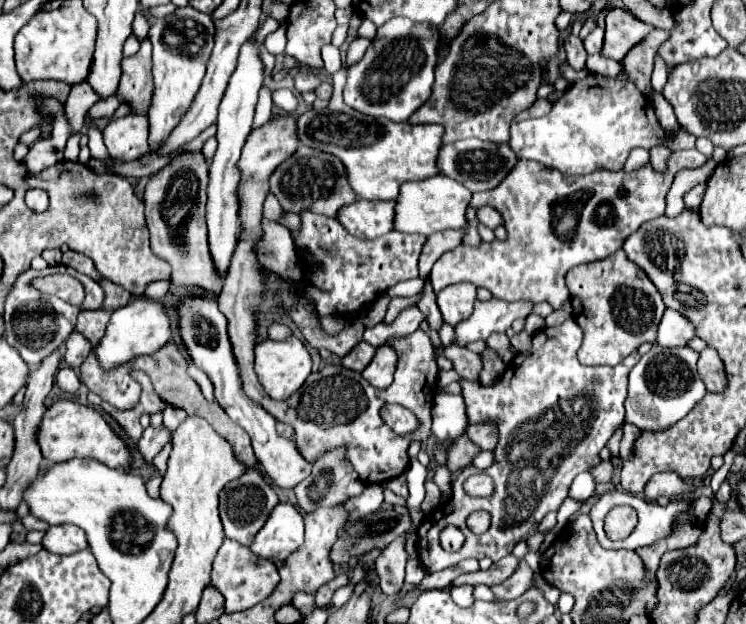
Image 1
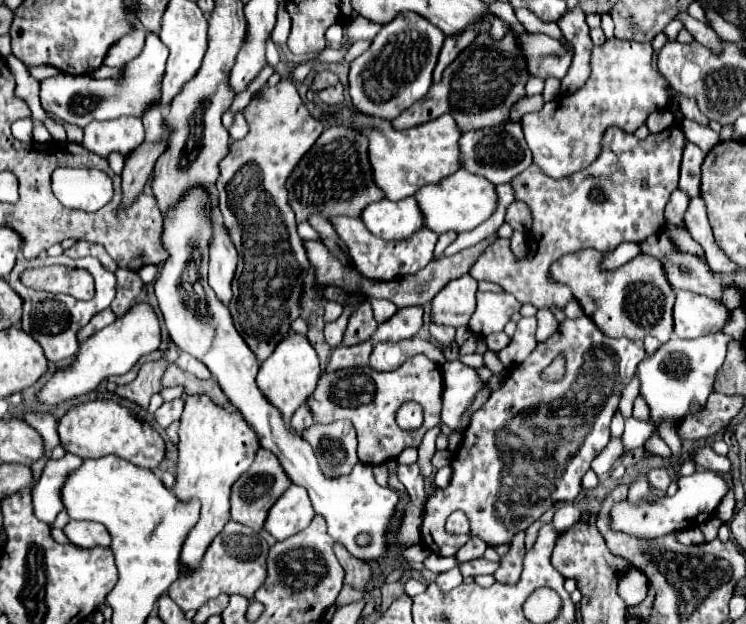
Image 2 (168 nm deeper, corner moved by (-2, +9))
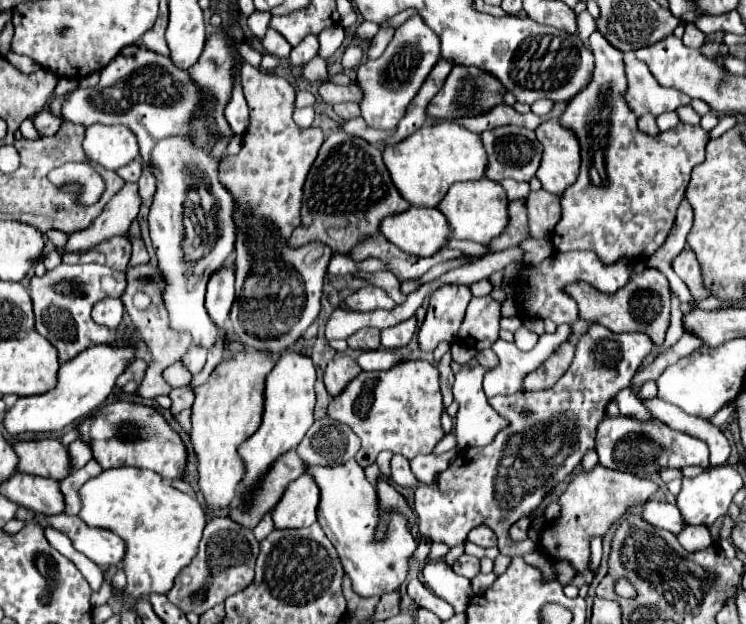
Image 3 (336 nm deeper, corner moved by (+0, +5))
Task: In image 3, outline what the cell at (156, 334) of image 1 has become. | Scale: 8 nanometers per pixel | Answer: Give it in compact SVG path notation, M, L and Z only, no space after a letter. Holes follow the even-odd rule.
M117 345L117 347L89 347L75 359L67 361L59 369L59 383L53 391L43 395L19 397L17 403L7 409L3 425L11 435L19 433L47 433L47 431L61 431L67 425L75 423L81 417L87 417L95 411L111 393L117 377L123 373L125 365L135 359L135 349L131 345Z

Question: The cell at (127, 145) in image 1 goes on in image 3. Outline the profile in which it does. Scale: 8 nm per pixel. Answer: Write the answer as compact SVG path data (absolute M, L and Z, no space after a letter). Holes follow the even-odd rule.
M91 125L85 131L83 151L89 161L115 171L139 155L139 145L133 131L123 125Z

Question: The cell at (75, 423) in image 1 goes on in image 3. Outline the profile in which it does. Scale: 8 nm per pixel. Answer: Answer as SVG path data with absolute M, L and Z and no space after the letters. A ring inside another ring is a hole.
M117 401L109 403L93 413L85 423L79 425L81 439L93 449L93 457L103 469L113 467L139 467L159 473L163 479L177 479L185 473L187 449L179 433L169 425L165 415L149 405Z

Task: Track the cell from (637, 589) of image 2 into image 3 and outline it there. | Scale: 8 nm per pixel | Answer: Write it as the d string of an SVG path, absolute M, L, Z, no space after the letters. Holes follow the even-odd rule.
M597 463L591 471L581 469L573 481L569 483L567 491L559 499L561 515L551 521L551 525L541 531L539 547L541 551L555 561L569 561L579 573L587 571L589 565L589 545L593 537L603 537L609 527L621 519L629 507L643 505L649 497L657 491L657 485L645 477L637 477L633 473L621 473L603 467ZM549 531L549 533L547 533Z

